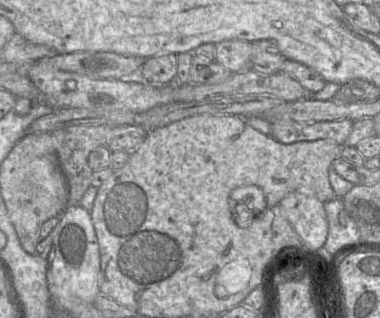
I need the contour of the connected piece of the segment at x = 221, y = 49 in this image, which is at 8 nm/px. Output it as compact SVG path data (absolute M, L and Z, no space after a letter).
M227 40L216 44L215 61L232 73L249 69L253 43L242 40Z

